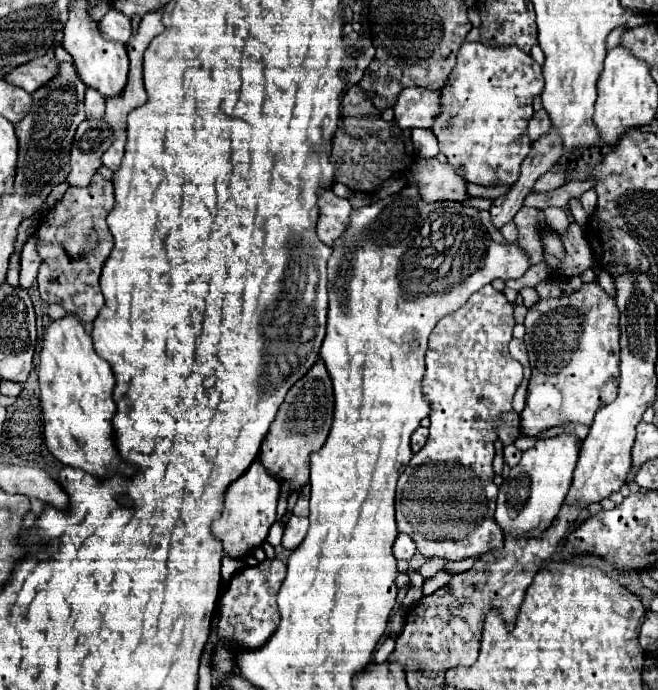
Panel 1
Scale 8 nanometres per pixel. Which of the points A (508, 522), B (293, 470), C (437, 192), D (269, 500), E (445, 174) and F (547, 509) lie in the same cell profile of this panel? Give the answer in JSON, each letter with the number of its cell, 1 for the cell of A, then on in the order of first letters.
{"A":1,"B":2,"C":3,"D":4,"E":3,"F":1}

